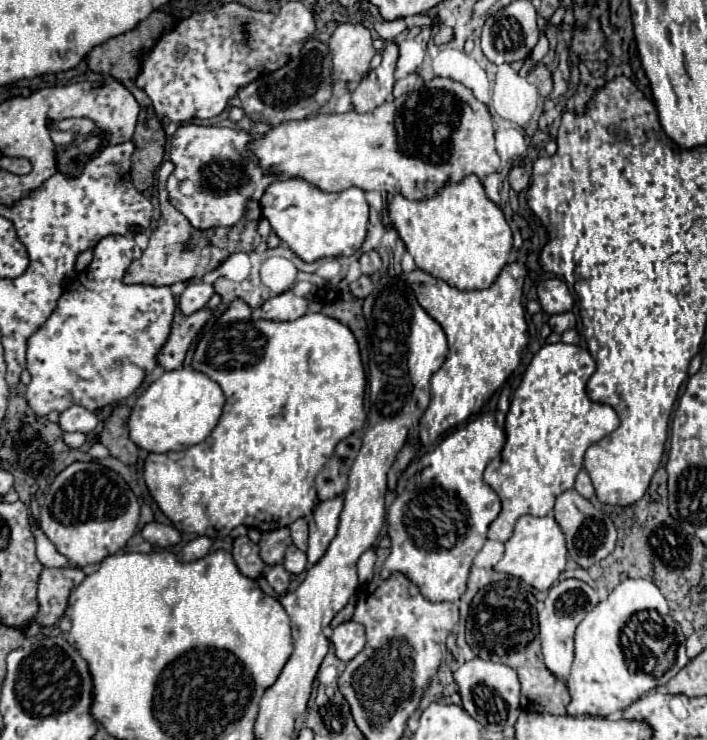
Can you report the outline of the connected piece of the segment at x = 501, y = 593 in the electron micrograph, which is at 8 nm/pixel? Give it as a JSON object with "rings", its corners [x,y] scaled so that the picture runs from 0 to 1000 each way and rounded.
{"rings":[[[716,781],[685,792],[665,816],[665,832],[659,838],[659,868],[668,881],[682,892],[696,892],[704,897],[716,897],[730,905],[736,924],[738,924],[738,957],[750,962],[775,962],[775,965],[801,965],[801,954],[806,951],[806,935],[795,916],[784,914],[769,892],[767,892],[767,873],[761,859],[761,832],[758,832],[758,808],[750,800],[752,795],[738,786],[736,781]]]}

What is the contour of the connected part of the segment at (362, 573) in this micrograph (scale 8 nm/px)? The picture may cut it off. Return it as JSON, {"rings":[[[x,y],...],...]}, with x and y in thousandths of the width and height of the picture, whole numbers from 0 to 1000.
{"rings":[[[521,743],[521,746],[512,749],[512,754],[506,757],[506,784],[509,784],[509,789],[518,789],[518,786],[526,784],[529,757],[532,757],[529,743]]]}

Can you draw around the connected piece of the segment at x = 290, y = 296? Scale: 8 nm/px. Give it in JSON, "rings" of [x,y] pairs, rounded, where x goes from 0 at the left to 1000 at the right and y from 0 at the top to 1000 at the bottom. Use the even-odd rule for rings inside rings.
{"rings":[[[413,392],[382,403],[373,414],[371,414],[371,430],[376,432],[396,432],[396,435],[407,435],[407,432],[419,432],[424,427],[430,427],[436,422],[436,411],[433,403],[419,400]]]}

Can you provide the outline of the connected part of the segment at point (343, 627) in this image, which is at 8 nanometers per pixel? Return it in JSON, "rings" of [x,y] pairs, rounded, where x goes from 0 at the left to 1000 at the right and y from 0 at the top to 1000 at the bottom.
{"rings":[[[492,838],[492,841],[484,841],[472,849],[472,857],[470,857],[470,870],[475,876],[475,886],[484,892],[484,895],[495,895],[504,884],[509,884],[518,873],[518,851],[509,841],[504,838]]]}

